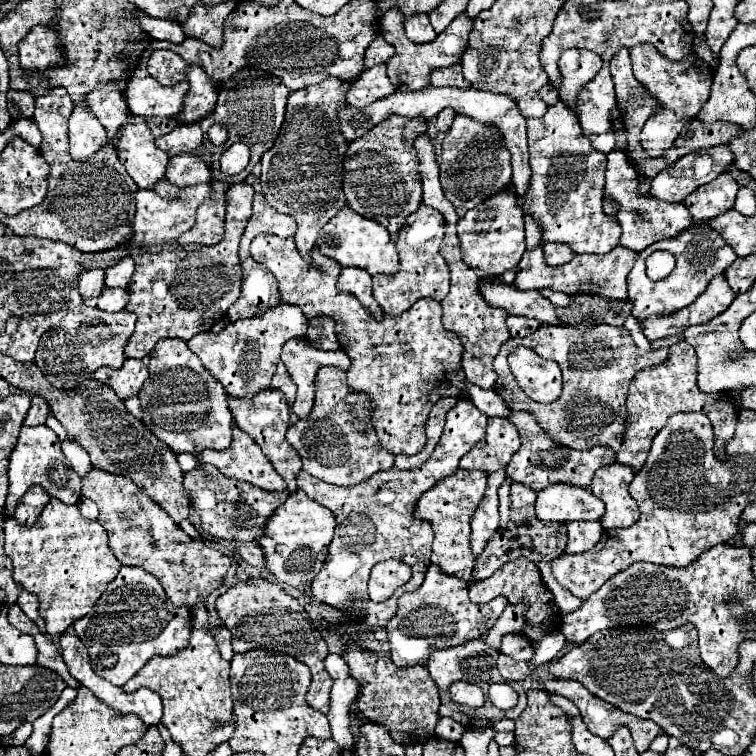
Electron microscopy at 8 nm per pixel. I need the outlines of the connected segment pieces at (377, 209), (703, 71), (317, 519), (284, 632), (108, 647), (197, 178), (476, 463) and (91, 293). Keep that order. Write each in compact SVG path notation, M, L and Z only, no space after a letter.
M389 116L385 122L379 122L363 138L357 138L349 144L345 154L345 174L343 174L343 192L347 206L357 214L369 216L393 216L395 200L411 200L421 196L421 180L417 178L417 154L413 150L413 138L421 132L427 132L425 118L407 118L407 116Z
M637 44L631 48L631 62L633 62L633 74L637 80L641 80L651 94L661 100L663 108L655 114L651 114L641 130L641 146L651 156L658 157L669 146L673 146L675 138L679 136L683 124L687 118L697 116L703 104L709 98L711 82L713 82L713 70L709 64L705 64L695 52L689 52L679 62L669 62L667 56L663 56L653 44Z
M303 490L291 492L285 504L281 504L273 512L269 526L265 528L265 534L259 540L259 546L265 550L267 556L265 568L271 574L275 574L279 582L287 582L291 586L311 582L315 574L323 568L327 546L333 538L333 530L335 530L335 518L329 508L323 508L317 502L309 500Z
M249 578L247 582L239 582L231 586L225 594L221 594L215 602L215 612L233 634L233 652L249 652L255 648L265 648L289 654L307 664L313 674L313 682L307 692L307 702L309 706L327 714L333 680L329 678L329 672L325 670L323 662L329 650L323 636L309 620L309 614L293 596L289 596L279 584L267 582L265 578Z
M121 566L117 578L107 586L91 612L73 624L79 638L87 644L93 670L115 686L123 686L153 656L179 654L189 644L191 616L187 606L169 602L159 580L137 568Z
M199 150L181 152L181 154L175 154L169 158L165 178L175 186L185 188L185 186L211 182L211 170L203 162L203 156Z
M489 418L487 434L463 458L463 470L495 472L509 464L509 458L519 450L521 436L507 418Z
M93 268L93 270L83 272L79 276L79 292L81 292L83 304L95 308L103 286L105 286L105 270L103 268Z

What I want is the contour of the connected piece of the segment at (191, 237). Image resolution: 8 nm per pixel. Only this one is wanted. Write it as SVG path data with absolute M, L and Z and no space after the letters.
M211 182L213 184L213 194L203 202L203 206L197 210L197 224L193 230L185 232L179 242L201 242L201 244L215 244L221 240L223 234L223 206L225 206L225 190L229 188L227 184L221 182Z

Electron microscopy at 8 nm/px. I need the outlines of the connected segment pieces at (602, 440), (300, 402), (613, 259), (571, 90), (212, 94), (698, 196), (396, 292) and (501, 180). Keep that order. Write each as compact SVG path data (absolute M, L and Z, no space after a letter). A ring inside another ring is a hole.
M541 324L535 332L525 338L509 338L505 346L501 346L499 354L493 360L493 370L497 372L495 392L505 400L511 410L531 412L541 428L553 436L553 440L561 446L569 446L575 450L587 450L591 446L603 444L613 448L615 452L621 446L621 438L625 432L625 398L633 376L647 368L665 362L669 356L669 348L651 348L641 350L633 344L629 331L624 326L607 326L597 324L585 330L573 326L547 326ZM513 346L527 346L535 350L541 358L555 360L563 370L563 392L551 404L539 404L527 398L517 380L511 376L507 368L507 354Z
M293 338L287 341L281 351L281 360L286 365L289 376L297 384L297 400L293 402L291 410L299 418L305 418L313 410L317 370L323 366L347 370L351 364L344 350L319 350L304 338Z
M537 246L533 250L527 250L517 264L517 276L515 276L515 288L517 290L555 290L555 292L567 292L567 294L599 294L613 300L627 300L627 274L633 268L635 252L617 246L607 254L575 254L571 262L563 266L549 266L545 262L543 248Z
M569 48L559 58L559 70L563 84L559 88L559 98L567 106L575 106L575 96L589 78L601 68L601 56L585 48Z
M191 66L189 76L189 92L183 98L181 112L175 116L179 124L189 124L197 122L199 118L205 118L217 102L217 86L213 78L203 70L203 66Z
M721 174L713 182L699 186L693 194L689 194L685 198L685 206L689 208L693 220L709 220L733 208L737 190L739 184L729 174Z
M419 204L419 208L407 218L405 226L399 230L397 234L397 252L399 252L399 270L395 274L377 274L373 276L373 296L379 302L379 306L383 308L385 314L389 316L399 316L401 312L405 312L407 308L411 308L419 298L433 298L433 300L441 300L445 298L445 294L449 292L449 268L445 264L445 258L439 254L439 246L445 234L445 220L443 214L439 214L439 210L429 208L425 204Z
M455 116L453 126L449 128L443 140L443 154L439 158L441 168L441 186L445 198L453 202L459 216L465 216L467 210L475 208L489 196L501 192L511 182L511 158L509 150L501 146L501 136L491 126L481 126L465 116Z

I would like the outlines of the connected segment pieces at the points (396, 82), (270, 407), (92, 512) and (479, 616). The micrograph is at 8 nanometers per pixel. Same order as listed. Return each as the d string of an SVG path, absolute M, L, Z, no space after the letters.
M395 10L387 12L381 22L385 26L385 34L389 34L389 38L385 38L385 40L395 46L395 56L387 62L387 76L391 78L393 86L397 90L403 90L403 92L415 92L415 90L423 90L423 88L431 86L429 74L433 70L437 70L441 66L457 64L461 60L461 56L465 54L465 48L467 48L467 42L469 42L469 32L471 32L471 20L465 14L459 14L433 42L415 44L405 36L401 16Z
M265 388L265 390L259 390L257 394L253 394L251 398L229 396L227 404L229 404L229 410L233 414L237 428L247 432L261 446L263 454L273 464L277 474L287 482L287 490L289 492L295 490L297 488L295 478L297 478L297 472L301 470L301 458L299 458L297 450L285 440L285 432L289 428L289 404L285 400L285 394L275 388Z
M81 498L79 502L77 502L77 506L81 508L81 514L87 518L87 520L95 520L97 516L99 516L99 510L97 510L97 504L93 502L93 500L89 500L89 498Z
M431 564L421 588L407 592L399 598L399 610L387 624L391 660L397 666L425 664L433 650L451 648L473 638L481 638L501 616L507 598L493 598L487 604L473 604L467 596L467 582L457 576L445 574L439 566Z

